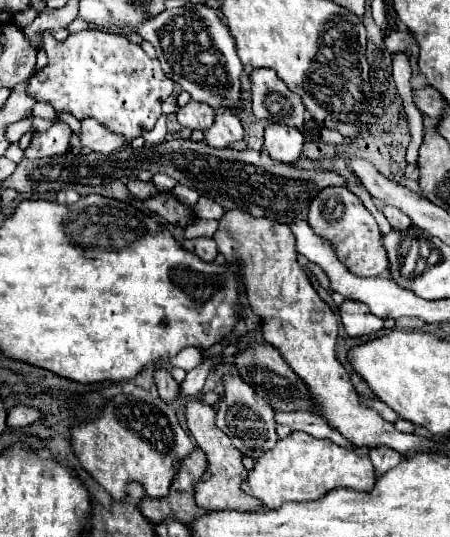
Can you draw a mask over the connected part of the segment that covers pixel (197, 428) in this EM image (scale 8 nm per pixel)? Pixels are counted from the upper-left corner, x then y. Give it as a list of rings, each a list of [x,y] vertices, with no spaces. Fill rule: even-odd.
[[[191,400],[185,406],[185,420],[191,436],[195,438],[197,446],[207,456],[207,470],[201,480],[195,484],[195,500],[197,506],[211,510],[243,510],[243,512],[257,512],[261,510],[261,502],[257,498],[251,498],[241,490],[241,482],[247,476],[245,466],[241,464],[241,452],[231,444],[231,440],[215,426],[215,410],[199,400]]]

